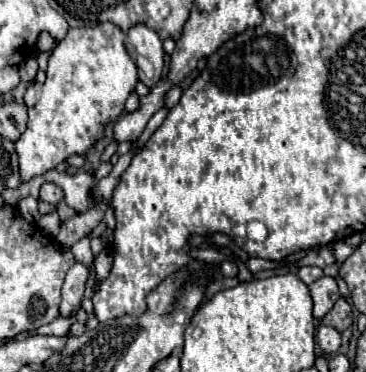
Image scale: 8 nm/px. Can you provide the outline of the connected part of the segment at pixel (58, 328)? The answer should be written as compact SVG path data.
M75 309L71 315L67 315L67 317L59 317L59 319L55 319L51 325L45 325L43 329L37 329L35 333L39 333L39 335L55 335L55 337L65 337L69 331L71 331L71 327L73 327L73 323L77 321L77 311L79 309Z

